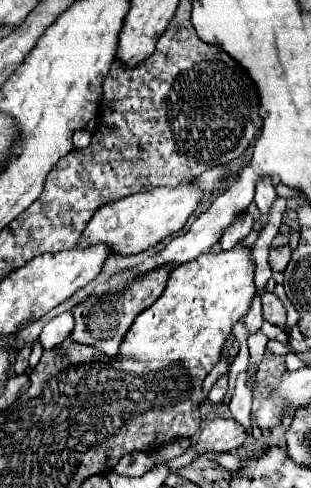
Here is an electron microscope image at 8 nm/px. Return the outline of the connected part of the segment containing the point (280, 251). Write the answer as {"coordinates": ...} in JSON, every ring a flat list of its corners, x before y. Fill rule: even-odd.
{"coordinates":[[289,246,271,250,271,254,269,254,271,270,273,270,273,272,283,272,285,266,287,266,287,262,289,262,289,258,291,258,291,248,289,248]]}

